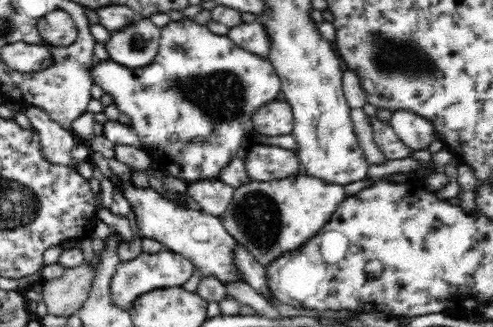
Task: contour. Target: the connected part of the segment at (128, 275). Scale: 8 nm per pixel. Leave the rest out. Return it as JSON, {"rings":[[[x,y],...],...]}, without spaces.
{"rings":[[[164,249],[162,252],[140,253],[128,263],[120,263],[112,277],[112,298],[114,304],[128,310],[139,295],[158,288],[178,287],[194,275],[195,265],[183,255]]]}

